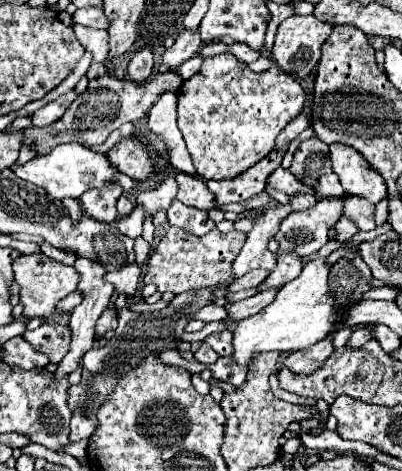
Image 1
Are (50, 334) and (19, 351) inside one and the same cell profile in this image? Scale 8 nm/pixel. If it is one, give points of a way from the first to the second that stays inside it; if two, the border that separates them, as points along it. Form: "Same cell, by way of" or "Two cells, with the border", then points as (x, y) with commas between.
Two cells, with the border (22, 336), (27, 341), (27, 344), (34, 348), (34, 351), (43, 353), (45, 356), (48, 356), (49, 362)

